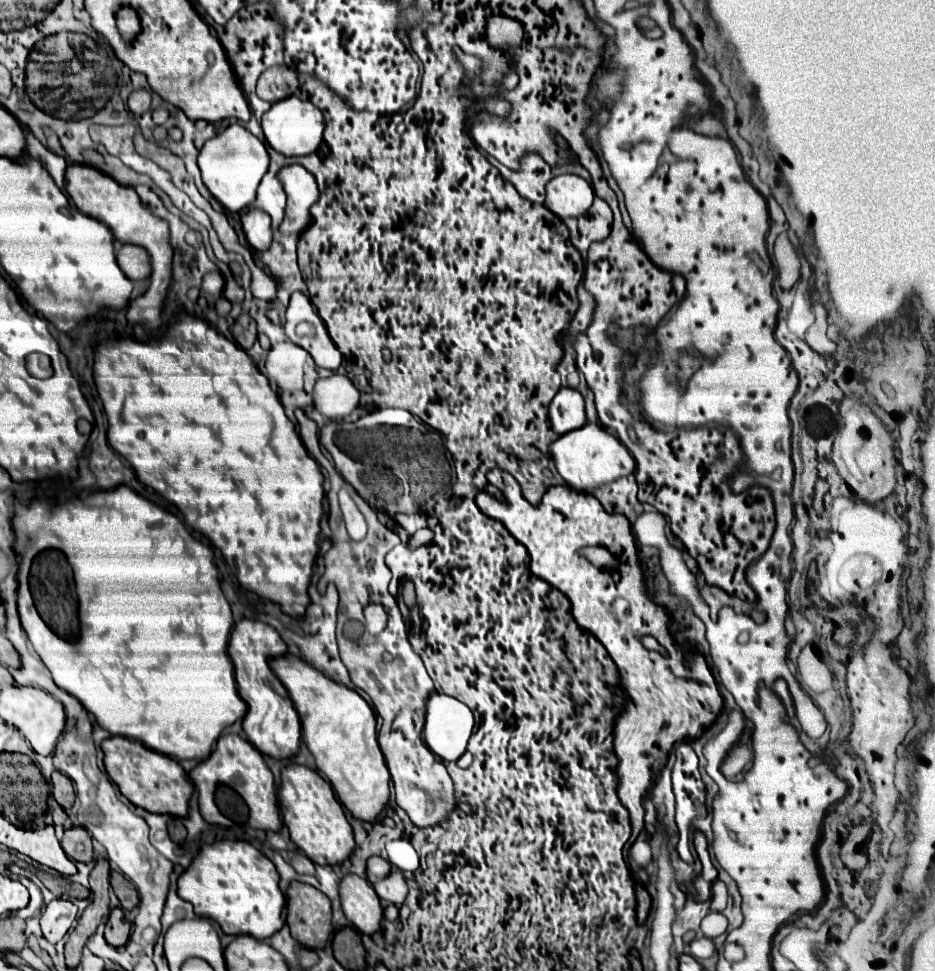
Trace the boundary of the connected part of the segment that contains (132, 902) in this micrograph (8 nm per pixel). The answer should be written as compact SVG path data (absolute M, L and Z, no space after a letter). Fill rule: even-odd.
M114 870L110 874L110 884L114 888L114 894L120 900L122 910L134 910L138 906L138 892L136 892L134 884L128 878L124 878L120 872Z

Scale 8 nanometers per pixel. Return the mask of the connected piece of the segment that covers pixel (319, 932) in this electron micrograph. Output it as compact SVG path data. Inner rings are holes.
M290 884L286 920L292 938L310 950L322 950L334 934L332 906L328 904L328 898L308 884Z

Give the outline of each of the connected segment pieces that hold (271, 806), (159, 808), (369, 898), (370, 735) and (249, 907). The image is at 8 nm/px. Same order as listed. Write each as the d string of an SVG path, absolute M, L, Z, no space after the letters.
M228 734L228 736L220 736L216 750L210 754L210 758L202 760L192 772L190 772L190 780L194 782L196 790L198 790L198 806L200 806L200 814L208 824L214 826L222 826L222 828L232 828L232 820L226 818L218 806L216 806L216 790L220 786L228 786L232 788L250 808L250 818L248 818L248 826L252 826L254 830L264 830L264 832L280 832L282 828L282 818L280 818L280 808L278 808L278 788L274 782L274 776L270 772L270 768L266 766L262 754L244 738L240 738L238 734Z
M112 736L102 742L104 766L112 782L118 786L122 796L126 796L134 806L140 806L154 814L170 814L176 818L188 818L190 798L194 792L192 782L186 778L182 766L168 756L148 750L142 742Z
M356 874L344 876L340 882L340 900L346 918L358 932L372 936L382 930L384 908L368 880Z
M290 654L274 658L270 664L294 702L302 724L302 740L312 752L318 772L332 784L338 800L356 820L380 822L390 802L390 772L378 746L376 716L370 704L358 692L334 684Z
M222 840L216 844L206 844L200 850L200 854L192 860L190 868L178 878L178 896L194 906L196 916L204 916L220 924L224 934L234 934L234 936L250 934L260 940L268 940L284 926L282 910L284 910L286 898L280 890L280 876L274 864L248 842Z

